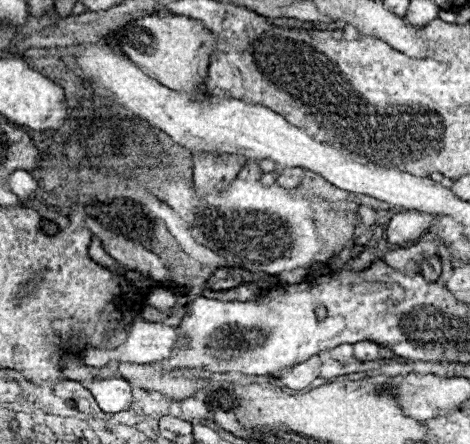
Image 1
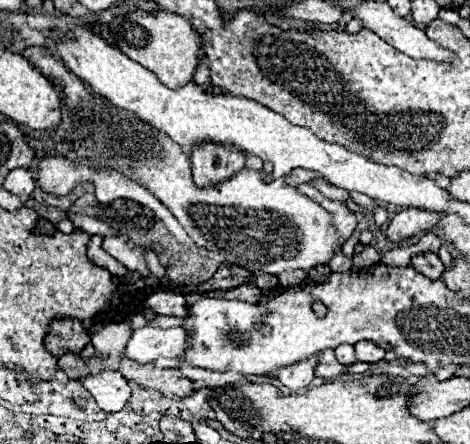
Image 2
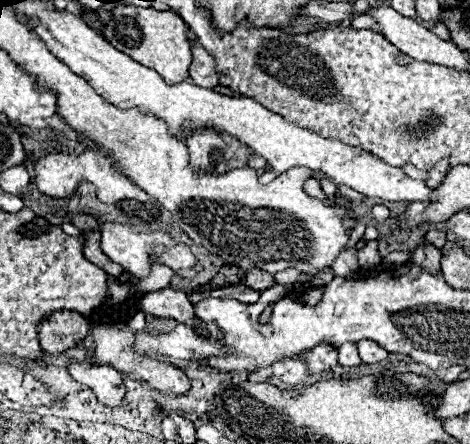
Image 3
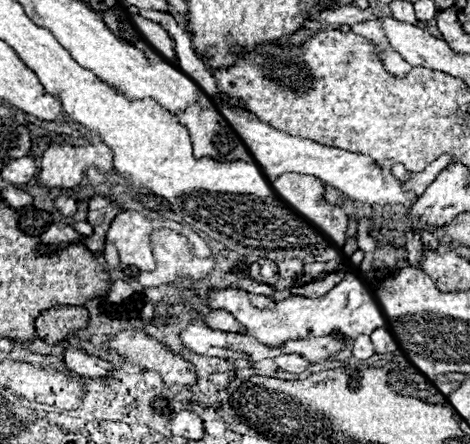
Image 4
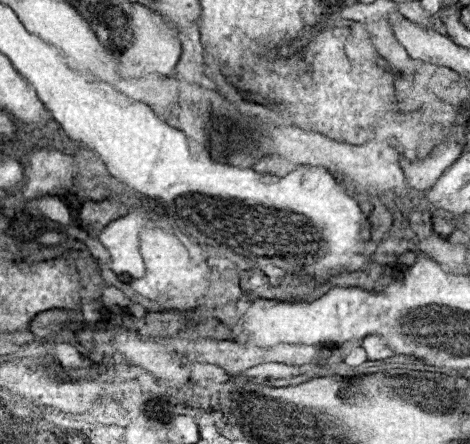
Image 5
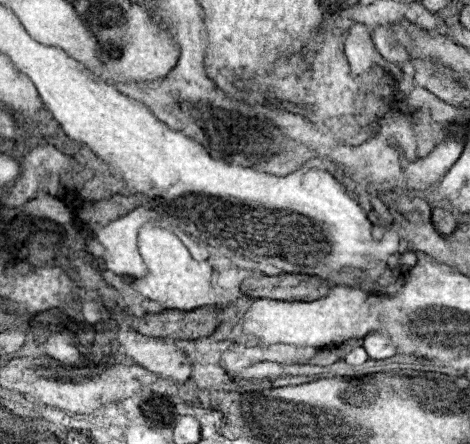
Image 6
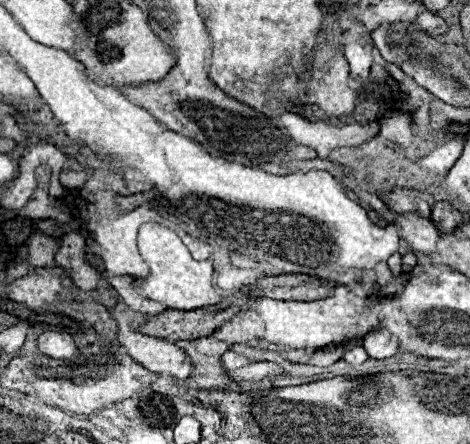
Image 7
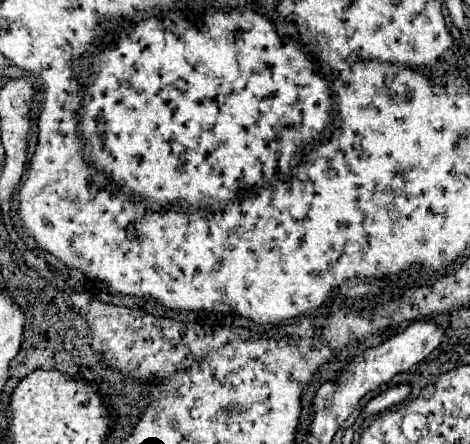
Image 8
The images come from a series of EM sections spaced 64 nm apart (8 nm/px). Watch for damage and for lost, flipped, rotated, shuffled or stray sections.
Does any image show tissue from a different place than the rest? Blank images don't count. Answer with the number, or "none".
8

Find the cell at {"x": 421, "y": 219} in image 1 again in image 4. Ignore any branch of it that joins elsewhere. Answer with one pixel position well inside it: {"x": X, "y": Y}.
{"x": 457, "y": 191}

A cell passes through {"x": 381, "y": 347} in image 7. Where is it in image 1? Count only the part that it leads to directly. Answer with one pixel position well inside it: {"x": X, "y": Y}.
{"x": 364, "y": 350}

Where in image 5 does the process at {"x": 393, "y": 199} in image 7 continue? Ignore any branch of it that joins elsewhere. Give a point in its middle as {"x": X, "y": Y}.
{"x": 420, "y": 221}

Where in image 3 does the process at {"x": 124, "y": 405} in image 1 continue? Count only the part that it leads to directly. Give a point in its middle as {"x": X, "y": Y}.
{"x": 108, "y": 385}

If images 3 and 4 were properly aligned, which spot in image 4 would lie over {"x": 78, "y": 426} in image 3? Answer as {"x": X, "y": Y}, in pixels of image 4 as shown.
{"x": 81, "y": 423}

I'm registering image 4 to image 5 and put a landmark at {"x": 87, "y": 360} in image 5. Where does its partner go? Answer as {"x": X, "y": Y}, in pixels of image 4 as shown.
{"x": 91, "y": 357}

